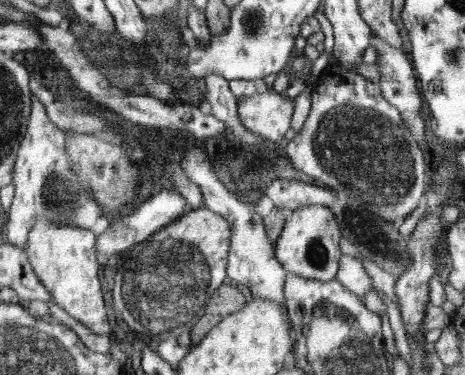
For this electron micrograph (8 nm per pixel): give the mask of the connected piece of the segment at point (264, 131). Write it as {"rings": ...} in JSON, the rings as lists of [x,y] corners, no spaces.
{"rings":[[[274,89],[244,96],[237,100],[238,117],[248,131],[262,139],[270,139],[277,144],[284,143],[284,135],[290,129],[290,119],[295,103],[286,93]]]}

